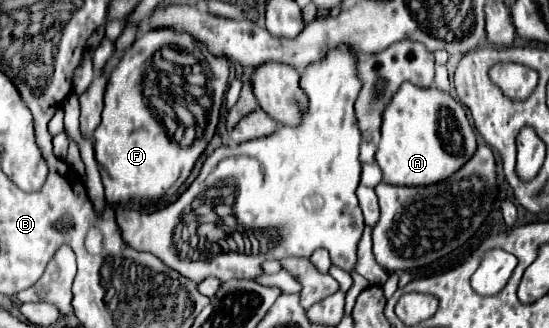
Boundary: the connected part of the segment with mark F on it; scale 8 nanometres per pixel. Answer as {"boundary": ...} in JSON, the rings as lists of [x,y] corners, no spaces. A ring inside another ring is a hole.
{"boundary":[[[154,28],[154,30],[148,30],[144,36],[136,38],[134,44],[120,58],[116,68],[110,72],[108,86],[104,92],[102,122],[94,130],[94,136],[92,136],[94,138],[94,158],[96,158],[98,168],[100,168],[100,176],[102,176],[104,188],[106,188],[108,203],[127,204],[133,200],[133,202],[142,204],[142,200],[144,202],[146,200],[157,202],[166,196],[166,192],[171,191],[171,195],[174,195],[186,182],[196,160],[202,156],[202,152],[206,150],[208,142],[214,136],[216,124],[218,124],[216,116],[220,116],[222,98],[228,90],[230,66],[226,60],[218,60],[216,56],[214,58],[208,56],[210,58],[208,66],[212,70],[212,80],[208,86],[212,90],[214,106],[212,106],[210,122],[204,130],[204,136],[194,140],[192,146],[182,148],[178,142],[170,140],[166,136],[166,130],[162,130],[162,126],[158,126],[158,120],[147,106],[142,94],[142,74],[144,74],[146,60],[150,60],[152,54],[156,50],[160,50],[160,46],[166,46],[170,42],[178,44],[180,48],[184,48],[184,44],[192,42],[198,58],[202,58],[202,54],[210,54],[202,42],[194,40],[186,32],[176,32],[172,28]],[[218,72],[222,72],[222,74],[218,74]]]}

